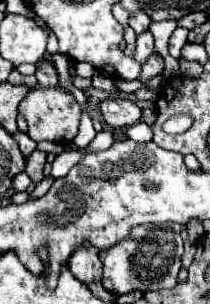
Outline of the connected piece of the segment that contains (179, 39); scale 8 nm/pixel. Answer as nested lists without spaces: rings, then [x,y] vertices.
[[[177,26],[175,28],[175,32],[171,34],[171,38],[169,38],[169,54],[173,56],[173,58],[179,58],[181,56],[181,48],[185,46],[185,42],[187,42],[187,28],[181,28],[181,26]]]

